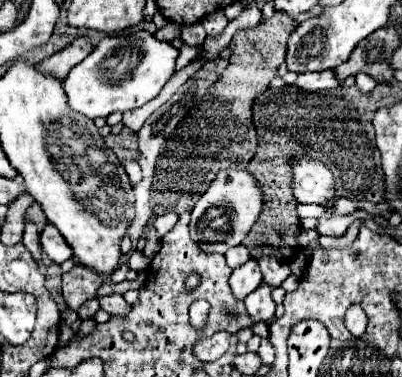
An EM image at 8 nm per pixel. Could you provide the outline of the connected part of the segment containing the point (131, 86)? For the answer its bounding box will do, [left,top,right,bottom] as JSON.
[63,31,179,119]

